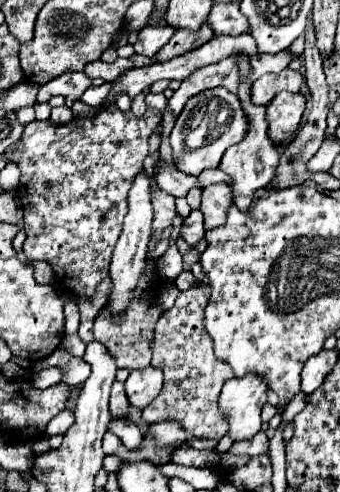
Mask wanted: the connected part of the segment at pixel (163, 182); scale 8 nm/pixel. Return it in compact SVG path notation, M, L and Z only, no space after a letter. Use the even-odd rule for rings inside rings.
M161 165L161 171L157 175L157 183L159 183L159 189L167 191L169 195L174 197L185 197L191 187L201 187L197 177L187 175L177 171L175 167L167 167L167 165ZM187 181L191 185L187 185Z

